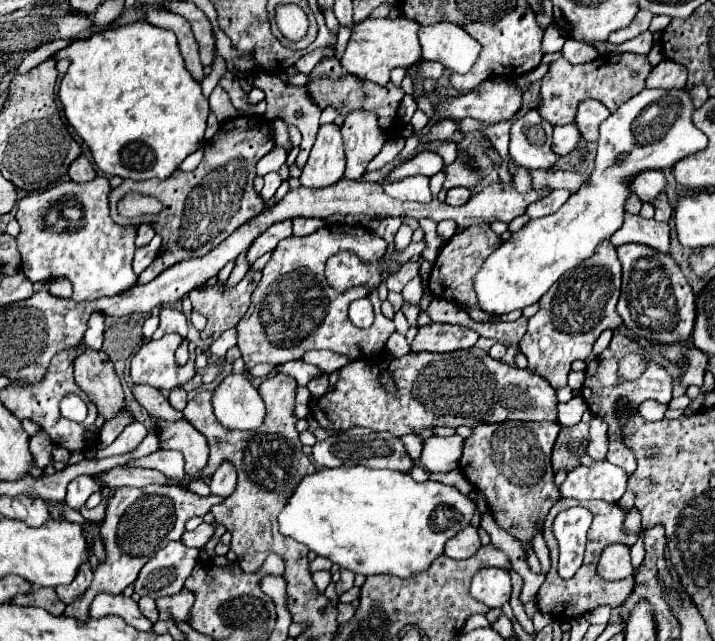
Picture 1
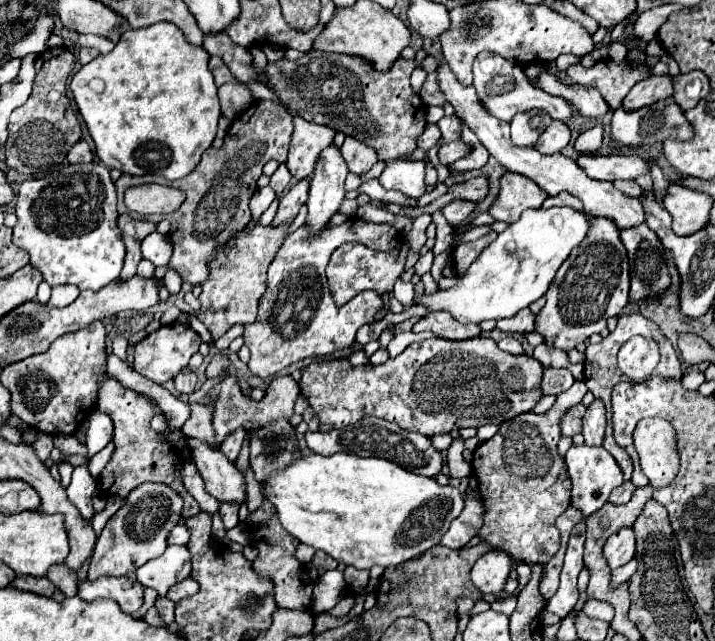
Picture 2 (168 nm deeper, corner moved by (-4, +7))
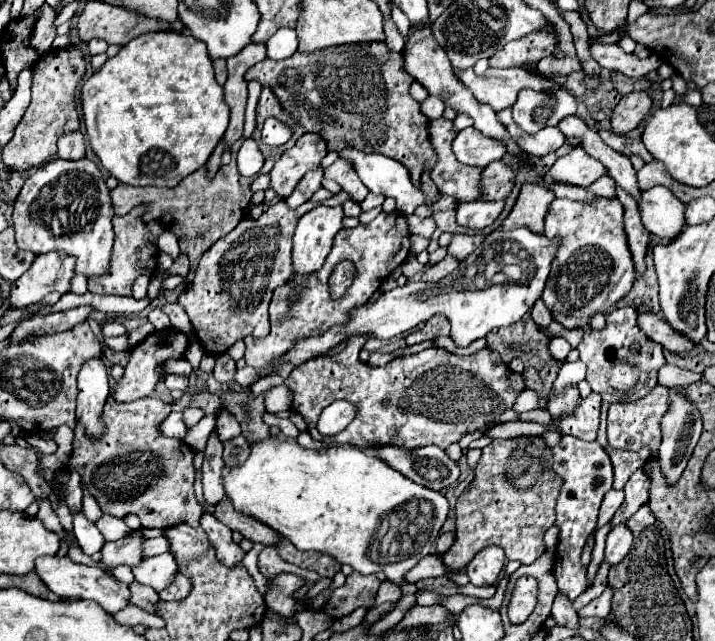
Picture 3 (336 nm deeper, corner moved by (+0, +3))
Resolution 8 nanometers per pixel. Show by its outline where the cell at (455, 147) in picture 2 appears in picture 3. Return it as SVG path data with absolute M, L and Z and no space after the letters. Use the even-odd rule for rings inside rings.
M467 127L459 131L453 141L453 153L463 165L471 167L487 167L493 161L499 161L507 155L505 143L497 143L497 139L489 139L481 135L475 127Z

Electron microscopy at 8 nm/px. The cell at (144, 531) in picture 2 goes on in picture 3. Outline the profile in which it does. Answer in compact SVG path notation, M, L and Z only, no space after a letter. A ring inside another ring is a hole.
M135 533L131 537L125 537L125 539L119 539L119 541L113 541L113 543L105 543L103 549L101 549L103 563L109 569L113 569L117 565L135 567L143 559L141 543L143 543L143 537L139 533Z

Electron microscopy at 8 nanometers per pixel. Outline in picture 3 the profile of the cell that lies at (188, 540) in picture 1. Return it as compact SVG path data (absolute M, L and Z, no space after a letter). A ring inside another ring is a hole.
M155 537L155 539L147 539L145 541L145 557L153 557L153 555L161 555L165 551L169 551L169 541L165 537Z

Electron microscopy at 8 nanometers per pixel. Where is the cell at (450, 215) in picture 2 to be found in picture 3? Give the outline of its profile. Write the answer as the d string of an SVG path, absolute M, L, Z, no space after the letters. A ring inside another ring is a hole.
M471 201L471 203L461 203L457 209L457 223L469 229L485 229L491 227L493 221L499 217L503 211L505 201Z

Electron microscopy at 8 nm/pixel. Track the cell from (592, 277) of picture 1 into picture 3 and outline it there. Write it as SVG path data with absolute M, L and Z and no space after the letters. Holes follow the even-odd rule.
M595 197L591 203L577 203L571 199L555 199L545 217L545 235L557 243L557 255L551 263L551 273L545 283L541 299L551 309L553 319L565 329L575 329L581 323L589 323L595 313L605 313L613 307L625 293L629 293L635 279L633 257L629 255L629 243L623 229L623 207L617 197Z

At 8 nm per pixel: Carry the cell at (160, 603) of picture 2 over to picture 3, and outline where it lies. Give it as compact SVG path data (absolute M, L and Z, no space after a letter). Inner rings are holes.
M133 581L133 583L129 585L129 589L131 589L131 599L129 599L129 603L131 603L131 605L137 605L137 607L149 611L149 613L153 613L151 609L153 609L155 603L159 601L159 595L157 595L151 587L145 587L145 585L137 583L137 581Z

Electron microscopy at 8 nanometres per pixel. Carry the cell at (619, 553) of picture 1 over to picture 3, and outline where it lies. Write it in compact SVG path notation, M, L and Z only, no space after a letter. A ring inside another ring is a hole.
M621 523L615 525L611 529L611 533L607 535L607 547L605 547L605 561L609 561L611 565L617 565L623 561L623 557L629 553L633 543L633 533Z

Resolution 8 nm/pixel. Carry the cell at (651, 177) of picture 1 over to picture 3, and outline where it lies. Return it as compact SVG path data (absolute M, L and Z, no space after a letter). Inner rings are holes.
M575 147L569 155L559 157L543 175L543 183L565 183L577 187L589 187L593 181L603 177L607 169L593 157L589 157L581 147Z

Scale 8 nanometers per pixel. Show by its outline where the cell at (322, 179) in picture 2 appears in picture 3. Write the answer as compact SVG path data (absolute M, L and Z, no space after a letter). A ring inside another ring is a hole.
M319 205L305 213L293 235L293 271L299 275L319 271L333 247L337 231L343 229L343 209Z

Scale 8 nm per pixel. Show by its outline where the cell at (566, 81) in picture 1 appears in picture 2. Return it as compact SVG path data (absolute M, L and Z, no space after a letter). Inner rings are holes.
M611 57L597 61L593 67L583 67L581 63L575 63L565 73L571 79L571 83L597 87L611 109L621 107L625 95L637 81L653 75L651 69L641 71L629 61L615 63Z

